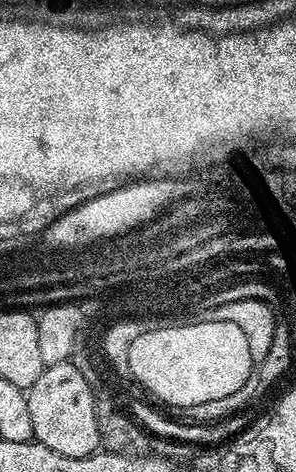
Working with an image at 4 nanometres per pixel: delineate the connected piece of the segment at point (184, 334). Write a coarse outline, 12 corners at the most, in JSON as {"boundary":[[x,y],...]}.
{"boundary":[[194,319],[133,340],[130,377],[194,407],[255,372],[236,323]]}

